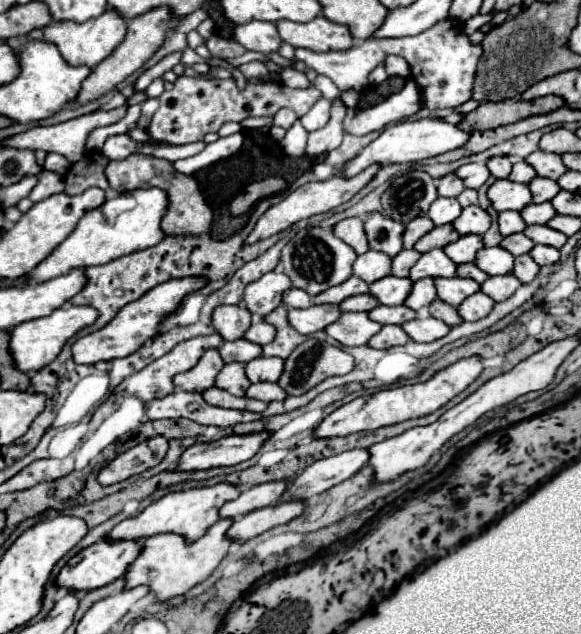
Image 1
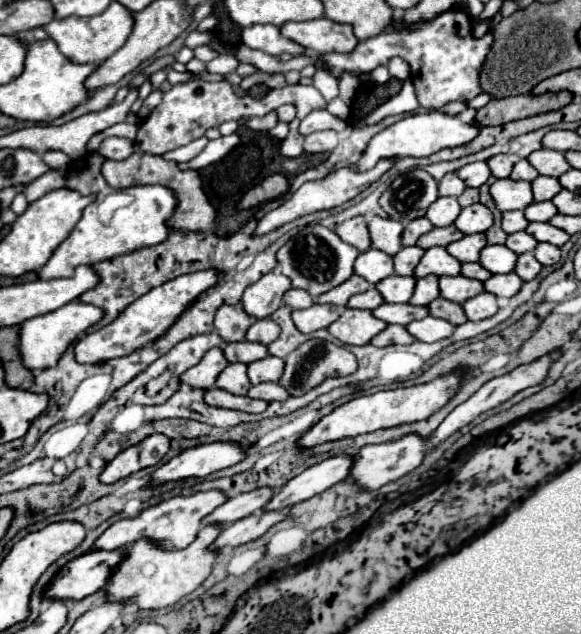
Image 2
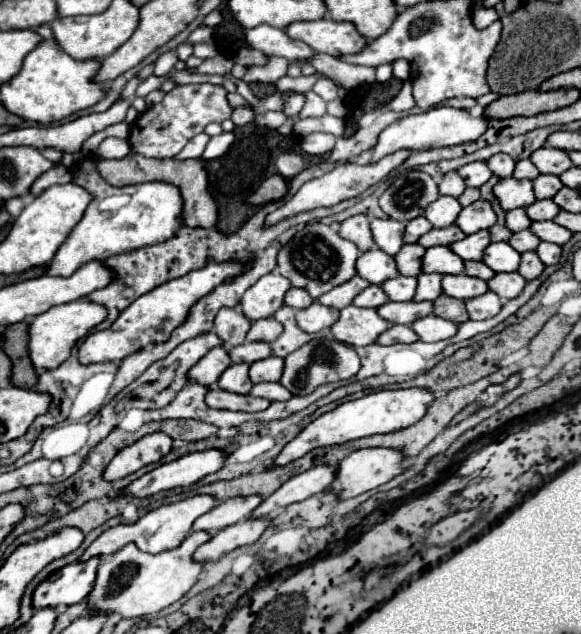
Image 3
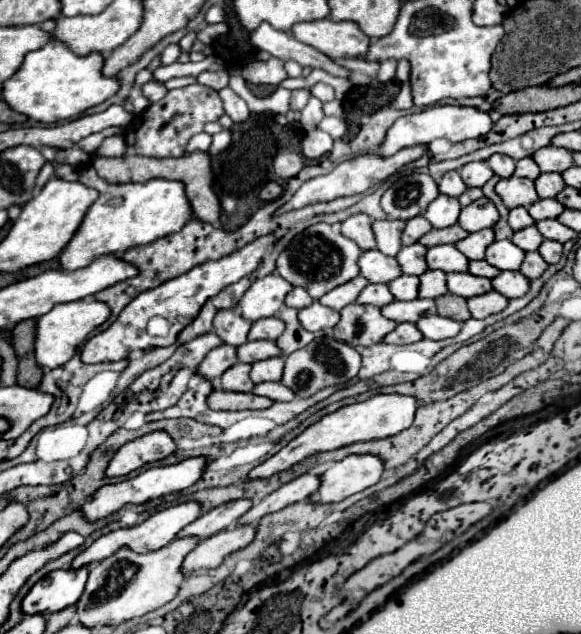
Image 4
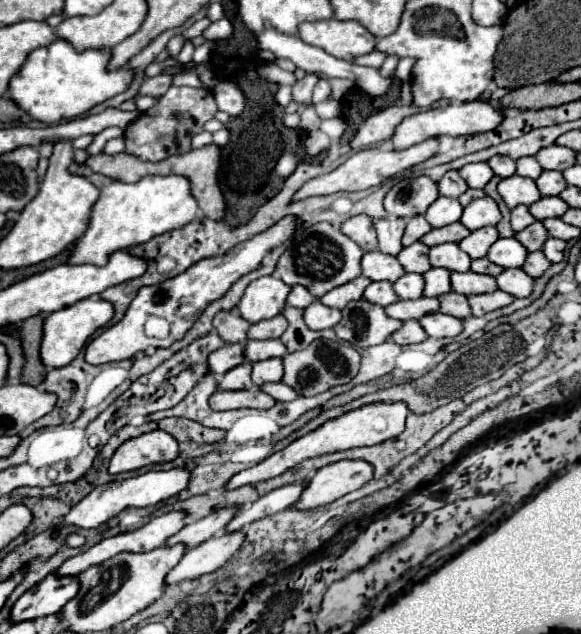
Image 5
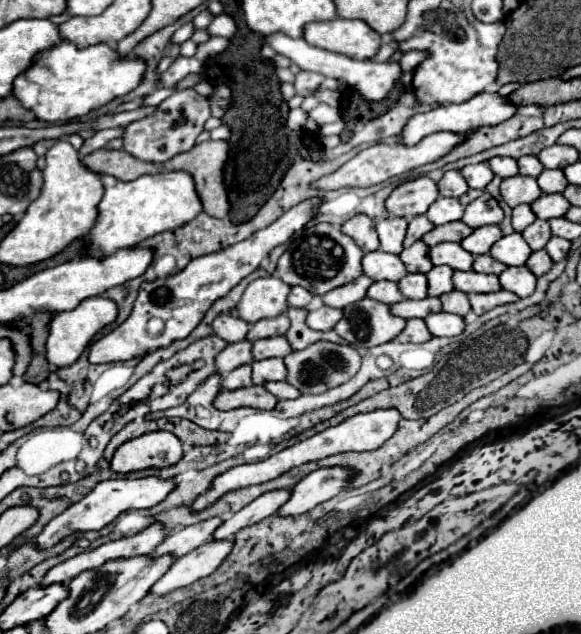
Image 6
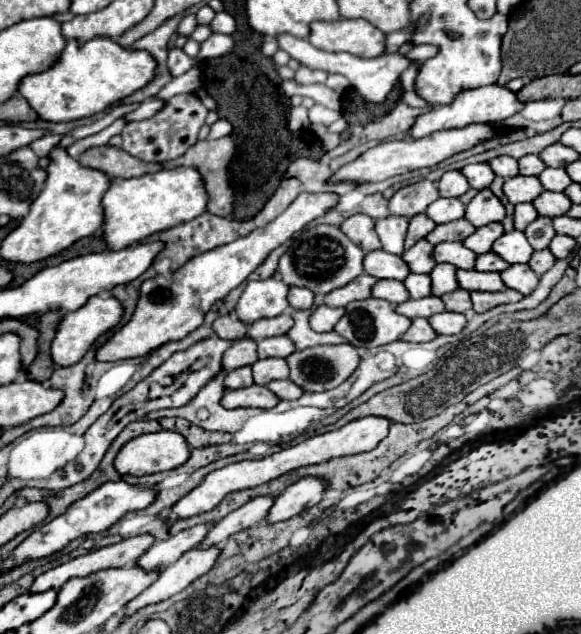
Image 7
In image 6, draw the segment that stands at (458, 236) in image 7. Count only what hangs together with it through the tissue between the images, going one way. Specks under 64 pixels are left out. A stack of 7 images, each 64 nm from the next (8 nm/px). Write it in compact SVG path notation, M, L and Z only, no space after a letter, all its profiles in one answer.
M458 220L458 222L448 222L442 226L436 226L432 232L422 236L422 242L426 242L432 248L440 242L462 242L470 234L472 234L472 228Z

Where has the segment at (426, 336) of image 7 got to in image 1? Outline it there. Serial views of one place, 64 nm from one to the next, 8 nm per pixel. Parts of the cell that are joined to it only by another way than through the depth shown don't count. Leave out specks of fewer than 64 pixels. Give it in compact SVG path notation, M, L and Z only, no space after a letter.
M382 326L382 330L378 334L374 334L368 342L368 346L372 348L392 348L392 346L400 346L410 342L410 338L406 336L406 332L400 326Z

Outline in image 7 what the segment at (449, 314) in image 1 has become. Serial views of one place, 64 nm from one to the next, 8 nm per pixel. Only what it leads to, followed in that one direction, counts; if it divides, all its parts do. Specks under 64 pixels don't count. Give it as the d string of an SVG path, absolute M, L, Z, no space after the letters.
M454 290L450 294L444 294L442 296L444 304L446 304L446 310L450 312L468 312L472 308L472 300L470 300L470 292L468 290Z

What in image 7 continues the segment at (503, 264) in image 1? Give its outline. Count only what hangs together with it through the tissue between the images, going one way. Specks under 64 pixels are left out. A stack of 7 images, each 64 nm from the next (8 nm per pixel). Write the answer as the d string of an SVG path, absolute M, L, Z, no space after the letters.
M508 232L508 234L502 234L494 246L492 246L492 252L498 254L502 260L506 260L508 264L524 264L530 260L532 256L532 246L528 244L524 232Z

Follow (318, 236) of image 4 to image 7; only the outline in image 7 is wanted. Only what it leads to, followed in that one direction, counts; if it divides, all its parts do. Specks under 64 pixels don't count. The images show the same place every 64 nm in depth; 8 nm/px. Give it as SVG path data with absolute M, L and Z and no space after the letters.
M320 224L314 228L304 228L294 236L290 248L280 258L278 276L288 286L308 288L314 294L328 294L358 278L364 272L362 260L364 260L362 248L352 244L352 240L344 236L344 232L338 226Z

